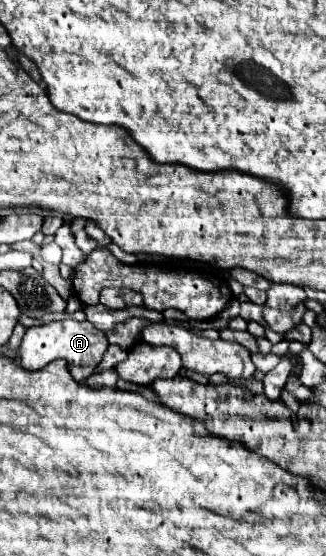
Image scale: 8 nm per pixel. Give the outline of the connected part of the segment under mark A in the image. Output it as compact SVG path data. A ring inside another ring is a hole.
M73 319L53 321L47 325L27 329L27 333L23 335L21 347L19 347L19 363L25 369L35 371L35 369L41 369L55 359L65 359L73 379L77 383L83 383L89 375L95 373L95 367L99 365L107 345L109 343L107 343L105 333L99 331L97 327L93 327L89 321L73 321Z

